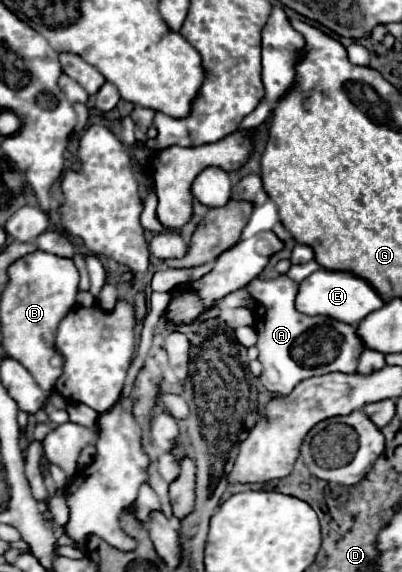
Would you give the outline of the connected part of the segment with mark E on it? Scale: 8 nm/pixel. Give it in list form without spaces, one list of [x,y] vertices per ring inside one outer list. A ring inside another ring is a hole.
[[[317,269],[315,273],[311,273],[309,277],[305,277],[299,283],[295,307],[297,307],[297,311],[301,311],[305,315],[325,315],[325,317],[333,317],[335,321],[345,321],[349,325],[357,325],[369,313],[373,313],[375,309],[381,309],[383,301],[379,299],[377,291],[367,281],[363,281],[351,273]]]

